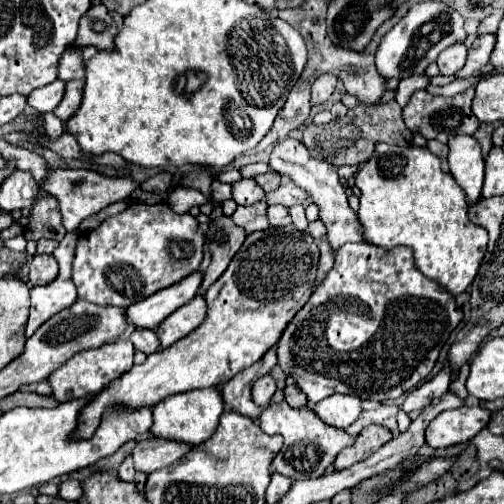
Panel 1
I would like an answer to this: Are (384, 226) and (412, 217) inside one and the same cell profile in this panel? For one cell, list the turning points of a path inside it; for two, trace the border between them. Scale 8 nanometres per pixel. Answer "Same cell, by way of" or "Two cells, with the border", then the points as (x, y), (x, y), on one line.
Same cell, by way of (396, 223)

